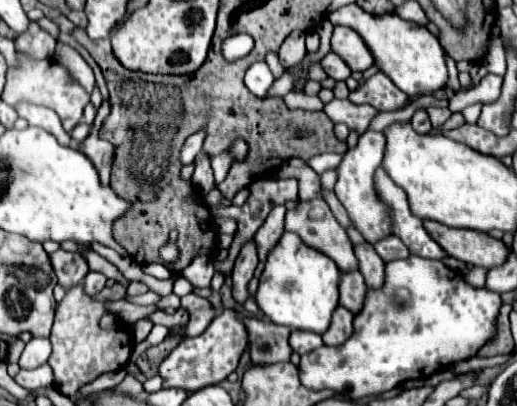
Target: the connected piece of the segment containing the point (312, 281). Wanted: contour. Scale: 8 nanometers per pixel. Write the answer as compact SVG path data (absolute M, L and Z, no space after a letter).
M284 233L282 241L272 249L266 259L266 269L260 277L260 285L256 291L256 303L276 325L286 325L290 329L314 331L322 335L332 321L332 313L340 305L340 269L336 263L320 251L308 249L296 235Z

